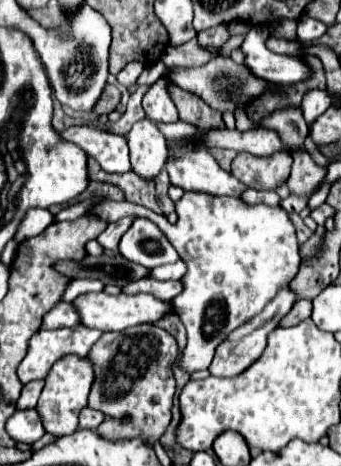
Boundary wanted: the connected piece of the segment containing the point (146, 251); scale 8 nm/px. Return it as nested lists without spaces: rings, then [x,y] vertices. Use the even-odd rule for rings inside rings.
[[[135,218],[131,228],[121,236],[119,252],[145,268],[155,268],[163,264],[177,262],[179,256],[175,248],[167,242],[163,232],[147,218]]]

